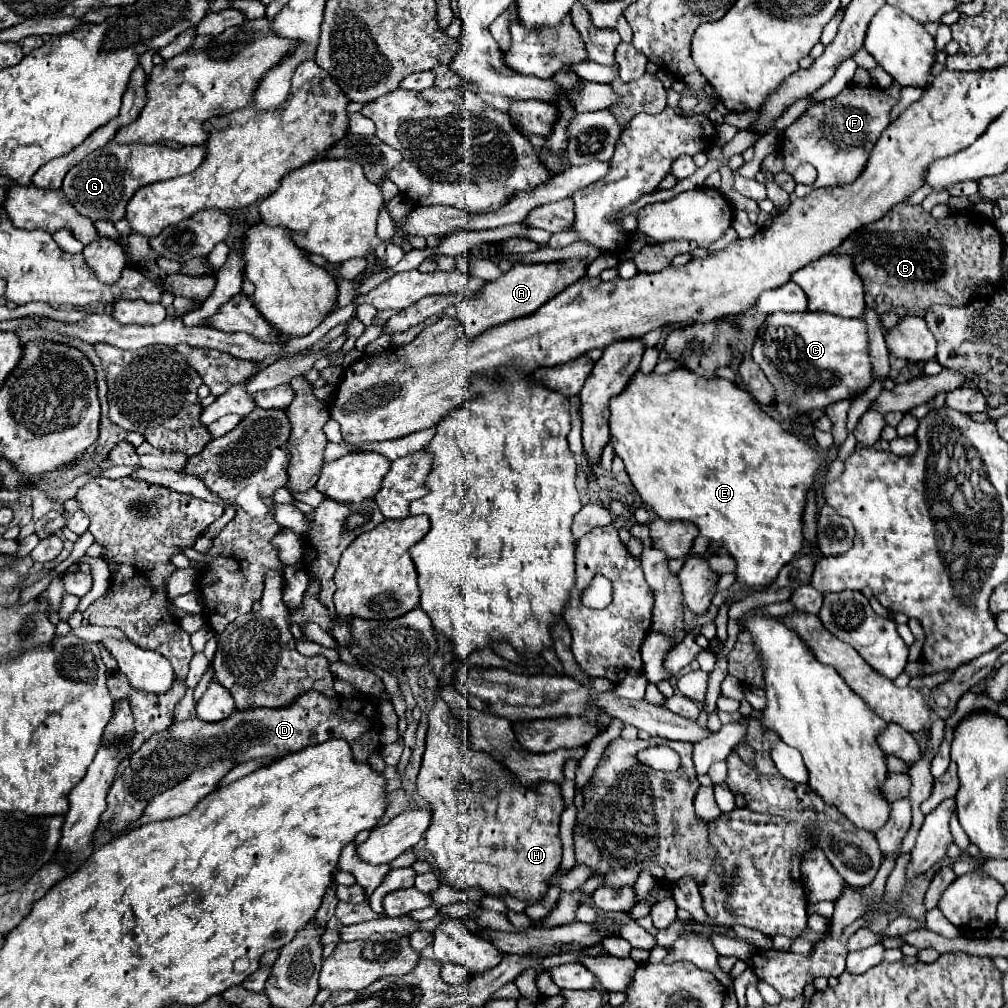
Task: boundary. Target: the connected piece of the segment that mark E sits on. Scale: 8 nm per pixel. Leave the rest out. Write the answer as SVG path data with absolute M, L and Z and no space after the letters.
M674 369L666 375L644 375L644 373L636 373L632 377L632 381L628 383L626 391L622 391L618 397L614 397L610 401L610 437L614 443L614 453L622 457L626 471L632 479L632 485L636 489L636 493L642 497L644 505L648 509L652 509L660 519L666 521L684 521L684 523L694 523L700 531L702 537L706 537L712 543L722 545L722 549L726 549L726 553L736 561L736 581L748 589L766 589L770 587L780 569L790 563L796 553L802 551L804 547L804 535L802 535L802 527L804 527L804 509L806 509L806 495L810 491L810 487L814 485L816 475L822 471L822 457L808 445L804 443L798 435L794 435L792 431L786 431L776 419L772 419L768 413L764 413L760 409L760 405L748 395L748 391L740 389L736 383L722 379L722 377L712 377L712 379L704 379L696 373L690 373L686 369Z

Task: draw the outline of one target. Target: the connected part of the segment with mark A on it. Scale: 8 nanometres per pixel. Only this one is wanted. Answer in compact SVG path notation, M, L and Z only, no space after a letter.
M570 259L570 261L560 261L560 263L538 263L538 265L512 265L510 271L506 271L502 277L496 281L490 281L482 287L480 295L474 299L464 299L456 305L458 317L464 325L464 333L468 339L478 337L490 327L508 323L518 317L532 315L536 309L540 309L546 301L550 301L554 295L564 291L568 285L584 277L586 265L580 259Z

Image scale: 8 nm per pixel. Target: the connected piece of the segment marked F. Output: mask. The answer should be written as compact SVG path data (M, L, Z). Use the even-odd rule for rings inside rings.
M876 85L870 87L846 87L832 99L824 99L808 107L782 135L780 153L784 155L784 171L794 175L800 163L812 163L818 171L814 185L796 185L796 195L804 197L816 187L840 187L850 185L864 171L864 165L874 149L876 141L890 123L890 109L894 99ZM888 117L888 119L886 119ZM824 141L840 141L840 147Z

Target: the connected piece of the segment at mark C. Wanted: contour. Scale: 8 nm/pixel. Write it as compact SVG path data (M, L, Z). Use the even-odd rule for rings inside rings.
M774 313L768 315L762 329L758 331L752 357L762 367L766 377L772 381L776 389L776 409L780 411L782 419L788 421L806 421L802 415L812 409L826 409L828 405L852 399L864 393L872 383L872 359L868 355L868 325L864 319L844 319L840 315L828 313Z

